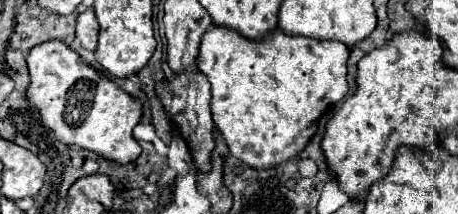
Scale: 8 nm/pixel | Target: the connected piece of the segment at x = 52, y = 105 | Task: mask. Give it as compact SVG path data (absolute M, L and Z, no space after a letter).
M45 41L35 45L27 55L31 85L29 101L39 109L43 123L67 145L79 145L101 157L129 163L141 153L133 137L133 127L141 121L141 101L125 93L93 65L87 65L63 41Z

